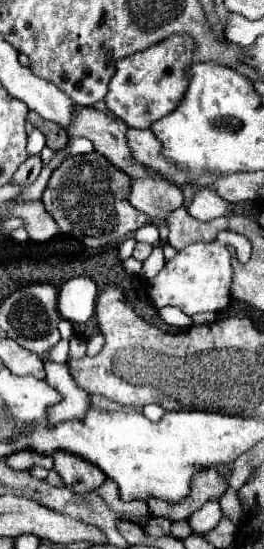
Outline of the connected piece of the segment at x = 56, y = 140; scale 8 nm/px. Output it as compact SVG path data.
M33 110L27 114L27 118L29 118L29 122L33 124L33 128L37 128L37 130L41 130L41 132L45 134L47 146L49 146L51 150L59 152L59 150L67 144L67 132L65 132L61 126L43 120L43 118L37 116L37 112L33 112Z

